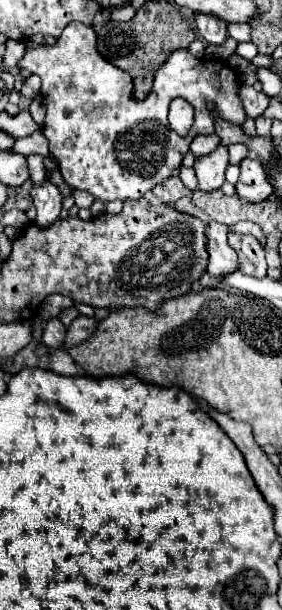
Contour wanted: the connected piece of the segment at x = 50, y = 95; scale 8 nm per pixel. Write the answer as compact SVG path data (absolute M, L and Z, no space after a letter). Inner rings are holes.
M70 23L58 37L54 47L36 47L26 51L18 63L20 69L28 69L42 79L42 97L46 103L44 135L50 141L50 153L58 159L58 169L64 181L74 187L92 193L96 199L108 203L114 199L140 199L154 185L164 181L182 165L182 159L188 151L188 145L196 135L214 133L214 123L220 117L220 99L222 99L222 119L232 125L242 125L246 121L246 111L238 95L238 75L226 61L200 59L194 57L188 49L174 51L160 71L156 73L154 87L146 99L136 99L133 91L133 79L126 71L108 63L96 49L96 33L84 23ZM174 97L190 101L194 107L194 125L186 137L180 137L172 131L168 123L168 105ZM208 101L214 103L214 111L208 109Z

